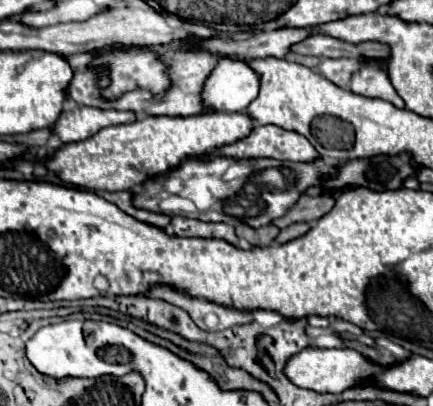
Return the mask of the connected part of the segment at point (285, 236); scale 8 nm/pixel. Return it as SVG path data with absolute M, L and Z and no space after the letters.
M294 223L278 233L278 243L288 243L288 241L304 235L308 229L310 229L310 223Z

